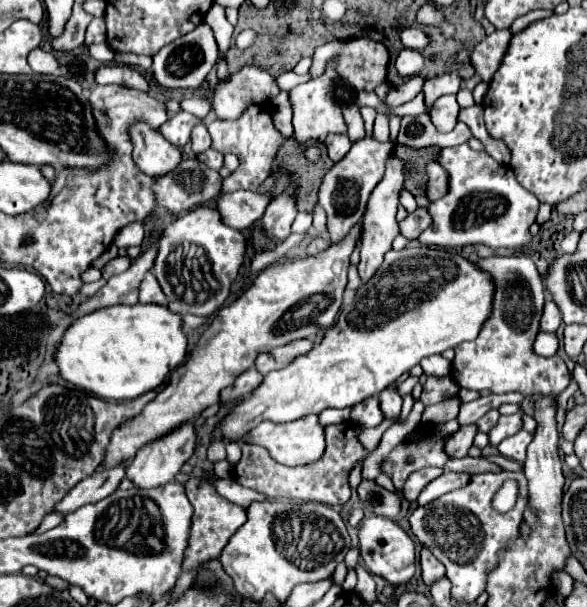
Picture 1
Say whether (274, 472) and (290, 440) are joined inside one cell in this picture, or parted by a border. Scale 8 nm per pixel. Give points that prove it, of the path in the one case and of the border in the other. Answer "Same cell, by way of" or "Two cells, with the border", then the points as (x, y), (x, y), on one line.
Two cells, with the border (241, 444), (255, 444), (265, 447), (270, 452), (273, 460), (278, 461), (282, 465), (292, 467), (307, 465), (317, 461), (326, 450), (325, 426)

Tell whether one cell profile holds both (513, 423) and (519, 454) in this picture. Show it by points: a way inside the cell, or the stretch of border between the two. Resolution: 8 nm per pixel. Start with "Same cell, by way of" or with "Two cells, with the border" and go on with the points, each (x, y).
Two cells, with the border (497, 446), (504, 439), (511, 437), (513, 434), (516, 434), (518, 431), (521, 431), (523, 428)

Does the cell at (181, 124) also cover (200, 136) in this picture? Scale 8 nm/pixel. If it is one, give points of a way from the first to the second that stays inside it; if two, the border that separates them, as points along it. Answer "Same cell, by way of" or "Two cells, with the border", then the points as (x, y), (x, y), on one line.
Two cells, with the border (190, 142), (192, 129), (197, 124), (199, 124), (199, 122), (202, 121)

